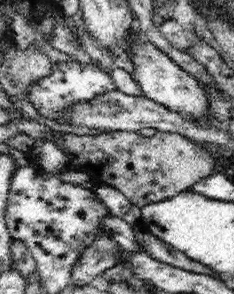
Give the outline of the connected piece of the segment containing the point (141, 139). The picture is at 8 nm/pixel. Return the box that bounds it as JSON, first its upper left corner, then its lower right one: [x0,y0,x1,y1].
[58,131,216,208]

